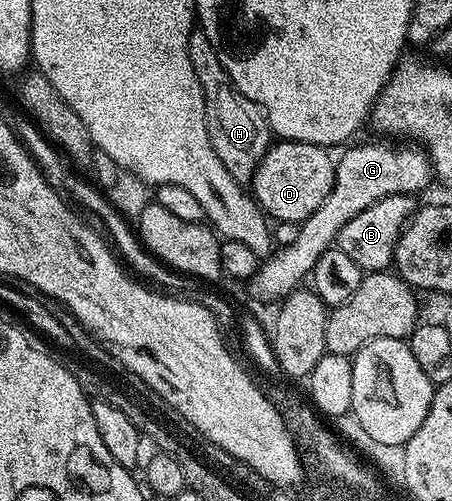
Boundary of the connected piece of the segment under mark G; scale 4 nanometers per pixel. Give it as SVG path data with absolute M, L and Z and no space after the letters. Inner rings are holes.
M378 142L382 143L362 143L359 147L350 145L343 150L347 151L343 153L342 160L340 158L337 160L334 169L334 184L324 201L324 205L320 205L320 209L316 209L316 213L309 215L300 224L300 237L296 241L292 241L292 245L278 247L259 266L257 273L255 273L252 286L254 286L254 291L260 298L280 301L295 290L301 284L298 282L301 279L305 280L310 272L314 270L316 261L320 261L320 253L324 253L328 248L335 246L340 229L344 229L344 225L348 225L348 221L352 221L352 217L356 217L356 213L364 213L364 209L368 209L368 205L372 205L389 195L417 196L417 191L424 190L429 185L430 179L432 183L430 156L426 154L421 146L398 145L402 147L394 148L386 144L389 142Z

